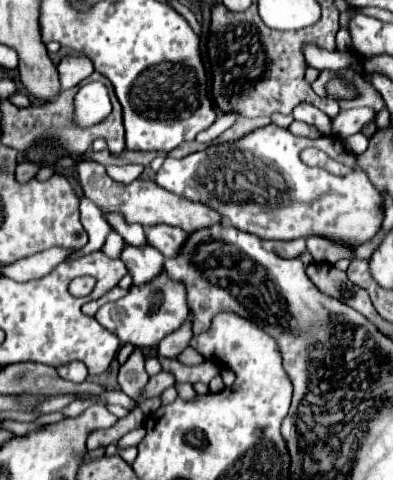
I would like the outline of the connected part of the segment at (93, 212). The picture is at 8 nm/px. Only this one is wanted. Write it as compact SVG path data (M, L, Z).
M82 198L80 200L80 222L86 228L86 232L90 236L90 242L82 250L78 250L70 255L67 261L90 254L94 250L100 250L102 244L104 244L104 240L106 240L106 236L108 236L108 232L112 230L110 224L104 220L102 212L88 198Z

